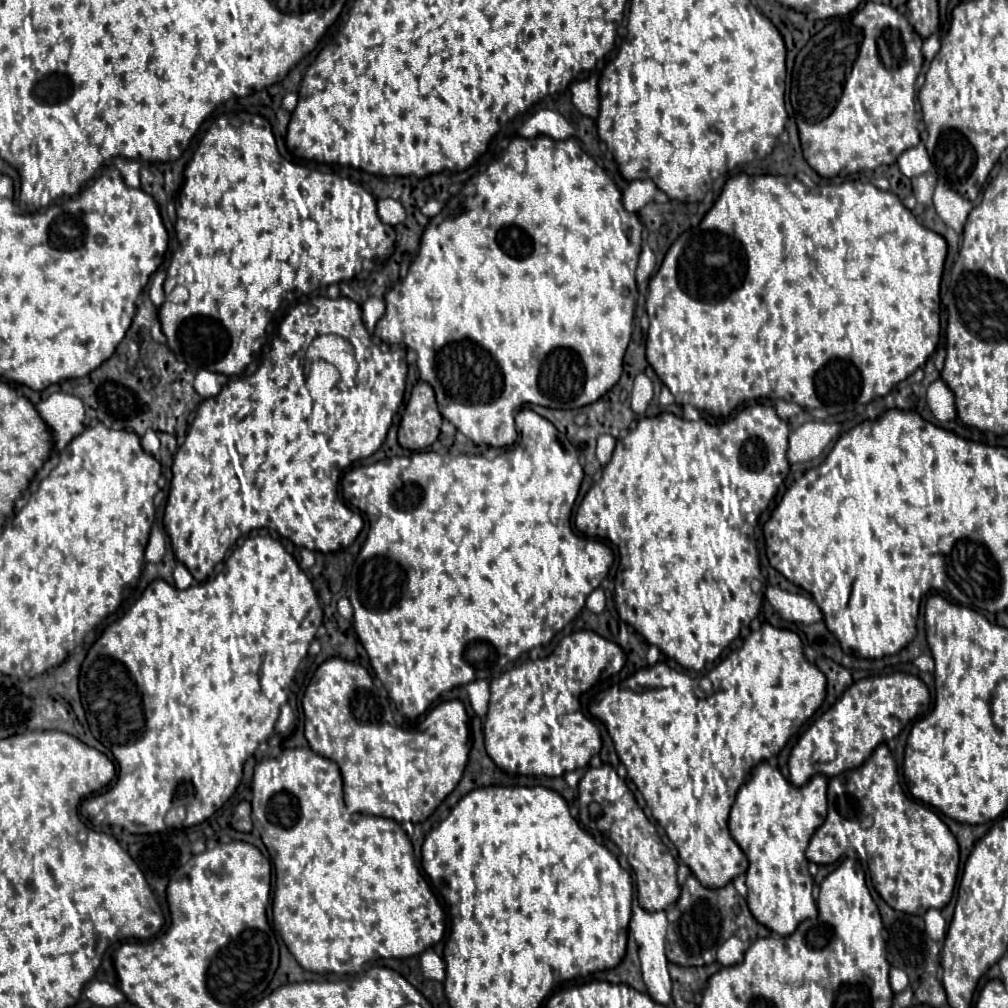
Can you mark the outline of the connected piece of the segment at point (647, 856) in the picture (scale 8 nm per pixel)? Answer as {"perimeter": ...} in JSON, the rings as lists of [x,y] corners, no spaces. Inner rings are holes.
{"perimeter":[[[603,763],[597,768],[588,768],[578,784],[578,810],[580,810],[580,824],[588,830],[598,830],[606,834],[620,850],[626,854],[628,864],[636,874],[638,884],[638,902],[644,910],[658,912],[666,910],[672,902],[680,896],[680,886],[676,882],[676,860],[670,850],[662,844],[656,828],[646,818],[646,814],[636,808],[634,794],[620,778],[616,770],[609,764]],[[638,816],[638,818],[636,818]]]}

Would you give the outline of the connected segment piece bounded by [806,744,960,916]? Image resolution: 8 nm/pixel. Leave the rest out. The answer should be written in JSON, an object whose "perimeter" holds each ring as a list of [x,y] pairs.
{"perimeter":[[[880,744],[872,752],[870,760],[866,764],[862,764],[862,768],[840,774],[828,782],[828,816],[826,816],[826,822],[812,836],[810,846],[806,850],[806,858],[818,866],[834,864],[846,852],[856,852],[860,859],[866,860],[876,892],[884,898],[884,902],[890,908],[900,910],[904,914],[922,916],[930,908],[942,910],[954,894],[956,876],[960,871],[958,842],[952,836],[952,832],[948,830],[948,826],[938,818],[938,814],[934,814],[930,808],[910,800],[904,794],[904,790],[898,782],[894,758],[892,758],[890,750],[886,748],[886,744]]]}

